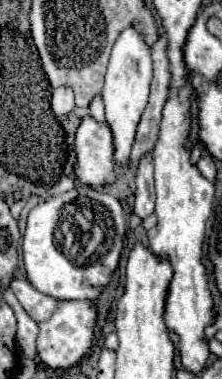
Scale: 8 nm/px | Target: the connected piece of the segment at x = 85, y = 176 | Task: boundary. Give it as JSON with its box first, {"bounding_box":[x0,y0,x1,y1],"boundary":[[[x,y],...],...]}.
{"bounding_box":[76,117,116,185],"boundary":[[[84,117],[76,131],[76,177],[82,185],[104,185],[116,179],[114,175],[114,149],[108,125],[98,125],[92,117]]]}

